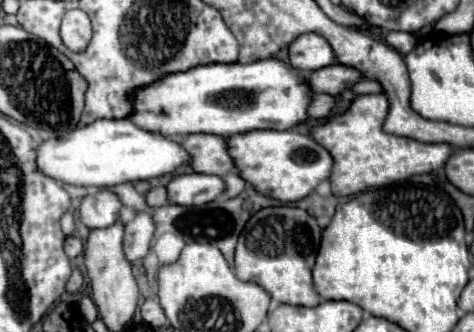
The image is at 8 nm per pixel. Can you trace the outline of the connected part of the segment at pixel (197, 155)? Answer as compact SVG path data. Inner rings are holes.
M190 134L180 142L190 154L190 168L198 174L222 176L234 168L232 158L226 152L226 140L214 134Z

